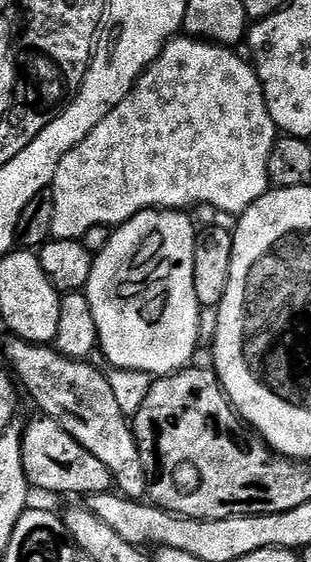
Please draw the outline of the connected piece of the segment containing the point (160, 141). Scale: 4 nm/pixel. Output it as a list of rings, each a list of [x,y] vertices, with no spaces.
[[[174,37],[169,40],[168,45],[161,50],[159,57],[147,70],[144,71],[137,82],[134,83],[131,93],[59,161],[59,169],[55,169],[53,178],[54,195],[54,220],[51,223],[52,238],[55,239],[80,239],[84,240],[87,229],[96,227],[116,228],[118,225],[126,223],[131,217],[135,217],[140,211],[152,211],[154,209],[164,209],[167,211],[179,211],[182,209],[194,209],[201,203],[213,205],[216,209],[226,210],[227,213],[240,216],[259,197],[263,197],[265,192],[270,190],[269,170],[267,161],[271,157],[271,149],[277,144],[279,132],[273,123],[271,113],[267,109],[265,94],[261,88],[261,82],[257,72],[248,58],[240,59],[238,52],[232,47],[221,47],[217,43],[211,43],[204,39],[194,39],[192,37]]]

